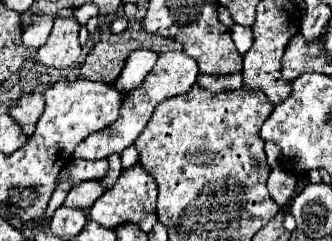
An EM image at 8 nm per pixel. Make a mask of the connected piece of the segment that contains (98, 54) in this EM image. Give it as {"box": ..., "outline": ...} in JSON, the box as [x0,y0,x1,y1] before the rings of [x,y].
{"box":[81,21,183,83],"outline":[[[133,21],[129,23],[129,27],[115,35],[109,31],[109,27],[103,27],[105,31],[101,31],[101,37],[99,41],[95,43],[95,47],[91,49],[91,53],[87,55],[87,61],[83,63],[81,67],[81,75],[83,79],[93,79],[93,81],[103,81],[103,83],[111,83],[119,77],[123,65],[125,65],[125,59],[131,51],[135,49],[151,49],[151,51],[157,51],[159,55],[165,53],[165,51],[175,51],[175,49],[181,49],[183,45],[179,41],[173,41],[173,39],[167,39],[167,37],[161,37],[161,35],[153,35],[153,33],[145,33],[141,31],[141,21]]]}

